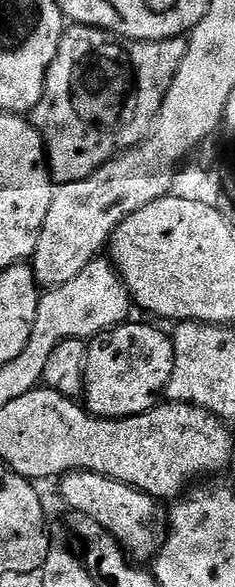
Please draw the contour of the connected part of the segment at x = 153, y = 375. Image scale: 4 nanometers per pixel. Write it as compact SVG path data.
M124 324L114 329L102 341L102 346L90 349L87 375L87 409L104 419L137 418L158 405L160 394L166 393L173 378L175 342L153 326Z

